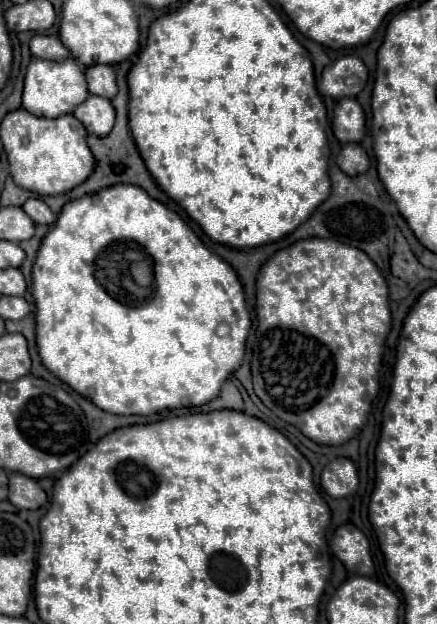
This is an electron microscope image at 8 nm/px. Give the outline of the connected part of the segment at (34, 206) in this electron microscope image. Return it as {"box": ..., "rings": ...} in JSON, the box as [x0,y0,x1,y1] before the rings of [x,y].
{"box":[23,198,55,226],"rings":[[[29,198],[25,204],[23,204],[23,210],[27,212],[27,216],[31,216],[31,220],[35,224],[45,224],[45,226],[51,226],[55,222],[55,214],[49,210],[49,206],[39,200],[39,198]]]}

